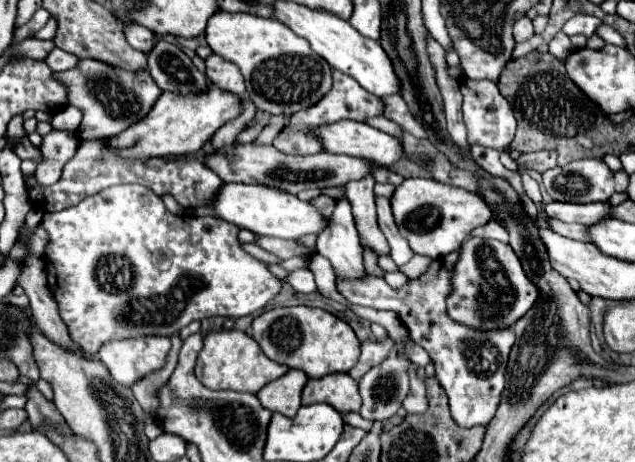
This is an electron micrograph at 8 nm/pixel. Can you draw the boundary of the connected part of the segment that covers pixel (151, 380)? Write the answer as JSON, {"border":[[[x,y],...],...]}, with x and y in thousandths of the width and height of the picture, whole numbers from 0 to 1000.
{"border":[[[272,721],[272,725],[269,725],[269,742],[272,742],[272,751],[269,751],[269,760],[266,760],[266,768],[263,768],[260,794],[257,794],[254,803],[241,803],[241,807],[228,812],[228,820],[219,820],[219,825],[206,838],[213,864],[222,872],[225,890],[228,890],[231,898],[238,898],[241,885],[247,885],[247,859],[244,859],[244,851],[247,851],[247,842],[260,829],[260,820],[266,820],[266,812],[272,807],[272,799],[276,799],[276,790],[279,790],[279,768],[282,768],[282,755],[285,755],[285,742],[288,742],[288,738],[285,738],[285,725],[282,725],[282,721]]]}

